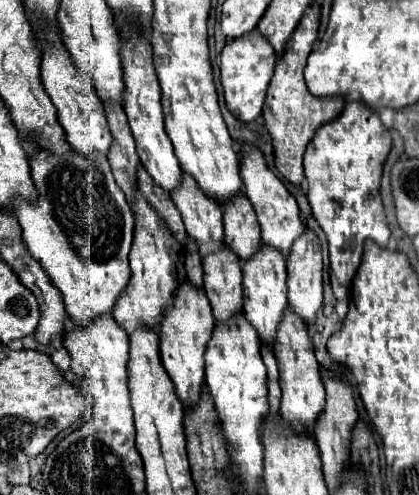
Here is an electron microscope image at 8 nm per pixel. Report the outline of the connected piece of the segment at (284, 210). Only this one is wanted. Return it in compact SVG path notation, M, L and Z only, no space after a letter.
M242 145L240 153L244 155L242 163L240 163L240 175L244 179L244 193L250 199L250 203L254 205L254 211L258 215L258 221L262 227L262 241L268 247L278 249L284 257L288 257L292 243L306 231L306 225L300 219L300 209L296 205L296 199L288 193L286 185L266 167L266 161L264 161L260 149Z

